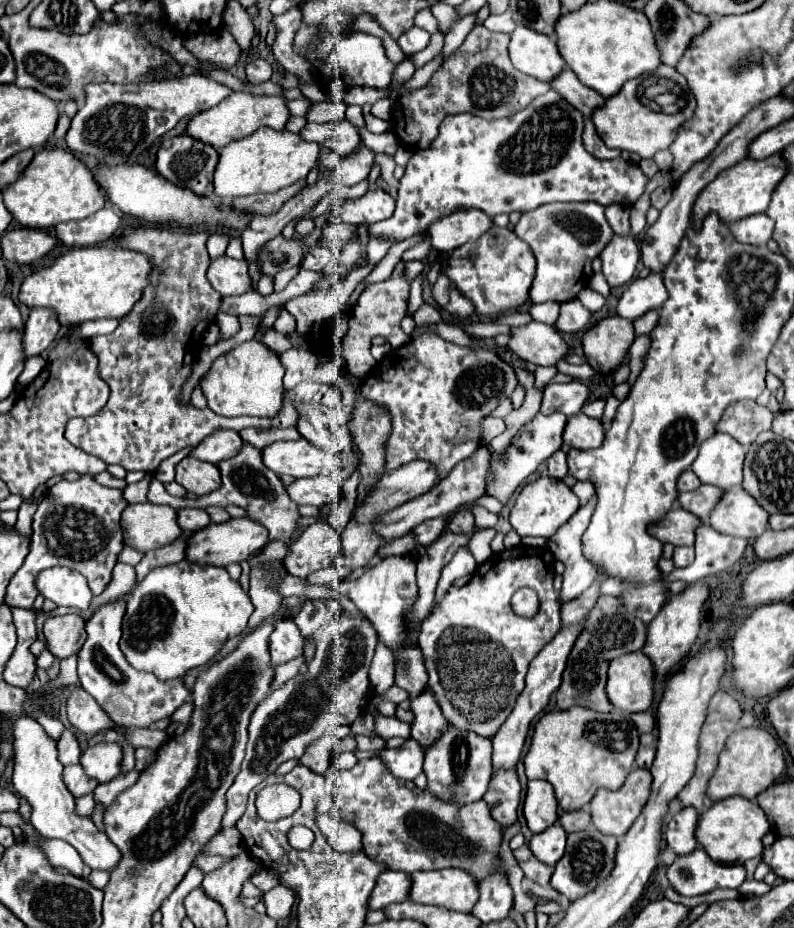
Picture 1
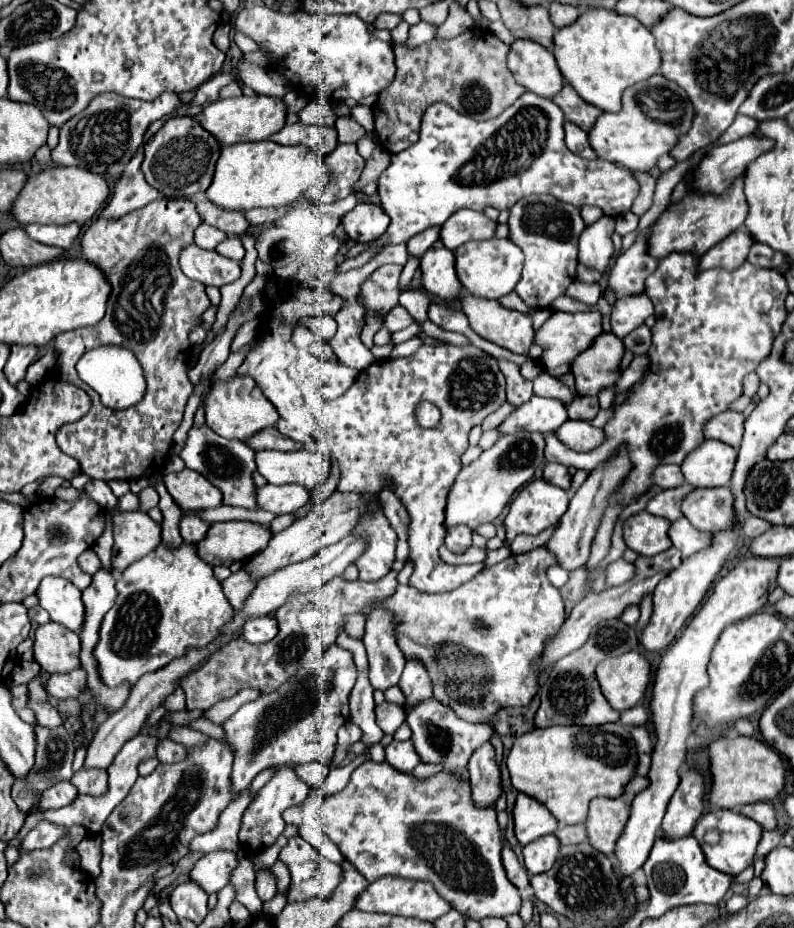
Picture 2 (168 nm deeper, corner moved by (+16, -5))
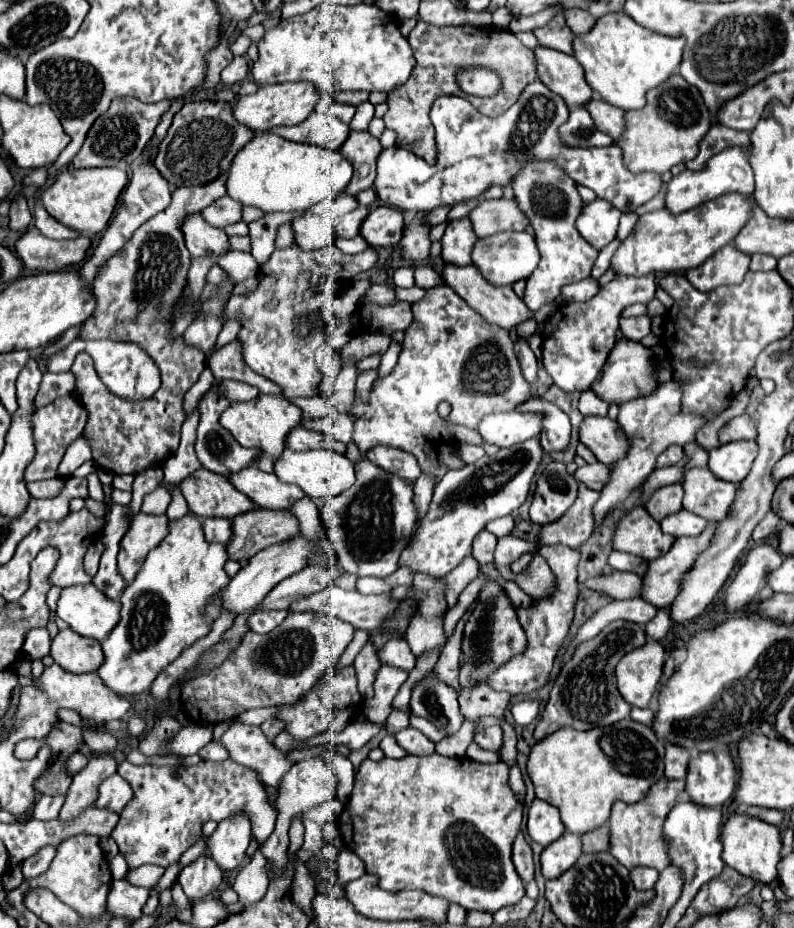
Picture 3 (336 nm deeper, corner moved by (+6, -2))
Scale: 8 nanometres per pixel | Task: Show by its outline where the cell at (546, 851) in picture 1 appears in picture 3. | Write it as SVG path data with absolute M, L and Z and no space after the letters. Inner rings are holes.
M564 832L562 840L556 840L554 844L546 846L542 850L540 862L542 862L542 874L548 880L556 880L566 872L566 868L572 868L582 854L582 840L578 834Z

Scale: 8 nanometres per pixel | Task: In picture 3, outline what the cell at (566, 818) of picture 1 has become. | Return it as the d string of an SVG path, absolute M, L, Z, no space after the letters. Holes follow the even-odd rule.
M604 824L592 832L582 834L582 844L584 844L584 852L604 852L608 850L610 844L610 826Z

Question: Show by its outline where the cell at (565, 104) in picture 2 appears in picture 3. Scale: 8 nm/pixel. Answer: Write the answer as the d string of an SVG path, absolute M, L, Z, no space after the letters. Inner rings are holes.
M600 98L590 100L590 104L586 104L586 110L590 112L594 124L598 130L606 132L610 138L618 140L626 128L626 120L624 120L624 110L618 106L612 106Z

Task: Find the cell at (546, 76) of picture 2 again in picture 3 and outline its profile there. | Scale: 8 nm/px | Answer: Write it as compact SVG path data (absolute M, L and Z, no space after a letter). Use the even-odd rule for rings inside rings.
M538 46L534 50L538 64L538 78L558 96L564 98L568 108L584 106L592 100L594 92L584 80L584 68L574 56L554 52L550 48Z

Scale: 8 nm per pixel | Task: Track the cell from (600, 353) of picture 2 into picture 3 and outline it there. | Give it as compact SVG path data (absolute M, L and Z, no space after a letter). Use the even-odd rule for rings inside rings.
M626 338L616 342L616 348L612 348L600 378L592 384L592 390L608 404L624 404L638 396L650 396L650 392L654 392L656 388L658 388L658 374L654 368L652 350L640 342L630 342Z

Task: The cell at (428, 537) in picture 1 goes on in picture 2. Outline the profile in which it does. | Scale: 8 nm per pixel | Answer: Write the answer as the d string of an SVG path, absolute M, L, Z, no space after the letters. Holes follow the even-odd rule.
M384 487L380 491L380 501L384 505L384 515L390 521L390 527L396 531L398 541L396 541L396 559L398 561L408 561L408 525L410 525L410 515L400 503L400 499Z

